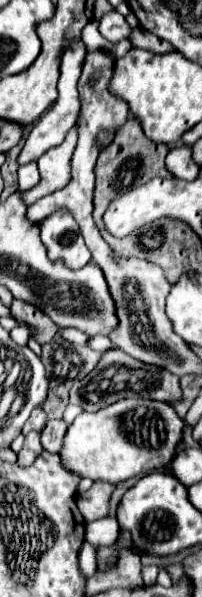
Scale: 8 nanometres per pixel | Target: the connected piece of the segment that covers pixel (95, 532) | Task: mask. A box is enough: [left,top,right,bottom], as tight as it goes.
[86,515,120,549]

